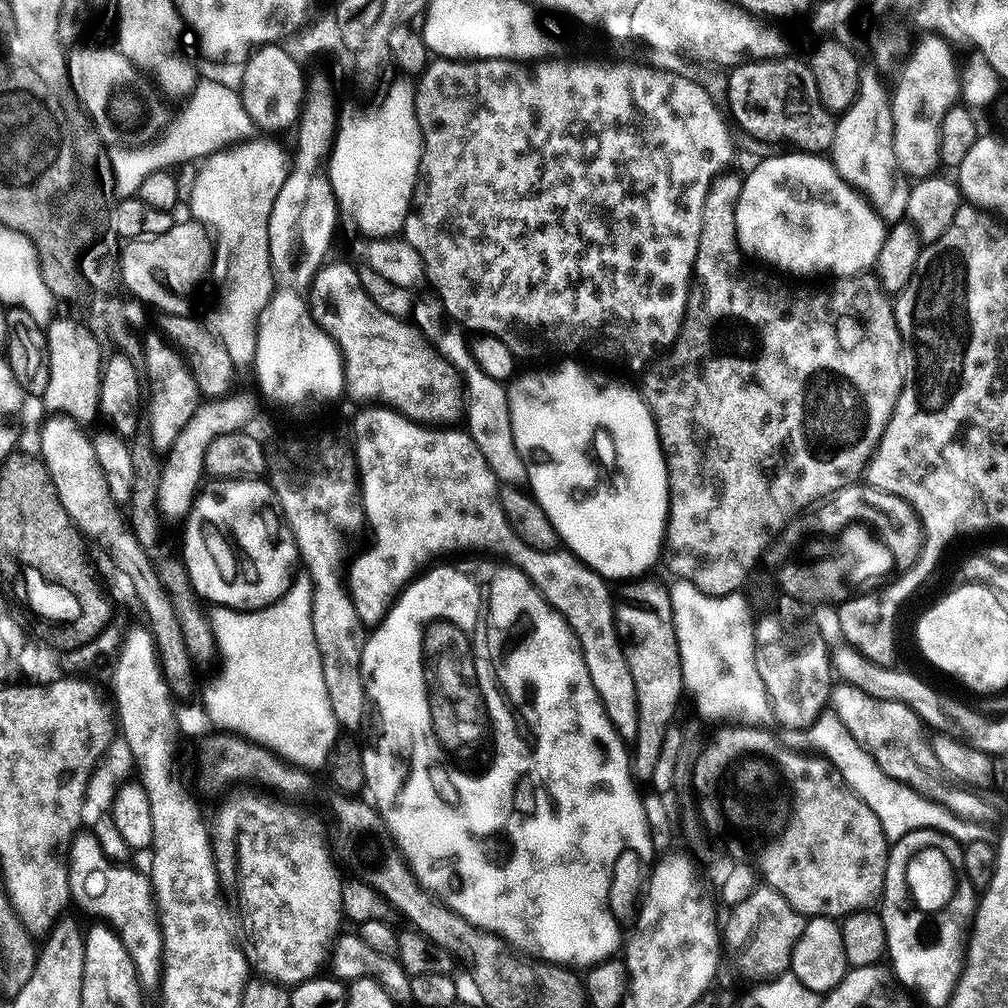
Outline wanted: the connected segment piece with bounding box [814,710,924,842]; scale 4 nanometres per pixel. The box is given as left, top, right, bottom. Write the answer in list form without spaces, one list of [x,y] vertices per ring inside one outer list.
[[[831,710],[821,712],[814,721],[814,727],[816,740],[820,743],[819,751],[824,759],[829,760],[839,770],[850,790],[854,790],[854,794],[858,794],[858,798],[862,798],[862,802],[866,802],[866,806],[874,810],[878,822],[882,822],[882,830],[887,840],[895,842],[914,830],[924,828],[923,793],[916,792],[909,784],[890,778],[890,774],[886,774],[882,766],[878,766],[878,762],[874,762],[868,751],[853,738],[850,730],[842,726],[842,720],[838,718],[836,712]]]

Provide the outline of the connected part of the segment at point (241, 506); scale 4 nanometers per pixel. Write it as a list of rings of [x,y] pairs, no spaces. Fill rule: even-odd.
[[[212,482],[208,492],[201,491],[192,501],[192,511],[183,521],[184,552],[182,559],[192,580],[197,597],[209,605],[237,610],[262,608],[280,600],[290,583],[288,564],[297,563],[298,549],[290,538],[289,526],[282,522],[279,507],[274,506],[274,493],[268,482]]]

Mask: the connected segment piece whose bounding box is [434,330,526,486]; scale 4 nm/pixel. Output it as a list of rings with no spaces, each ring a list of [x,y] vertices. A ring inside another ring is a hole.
[[[444,332],[437,340],[435,347],[440,356],[453,365],[462,377],[462,392],[466,403],[462,408],[463,419],[468,419],[466,431],[468,437],[482,450],[482,458],[490,466],[500,484],[523,485],[526,480],[526,461],[521,456],[518,446],[514,446],[514,434],[510,426],[510,410],[508,409],[508,388],[501,381],[482,374],[482,370],[472,361],[469,341],[464,341],[465,333]]]

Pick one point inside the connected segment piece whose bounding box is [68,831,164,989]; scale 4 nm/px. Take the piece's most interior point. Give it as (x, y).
(123, 897)

